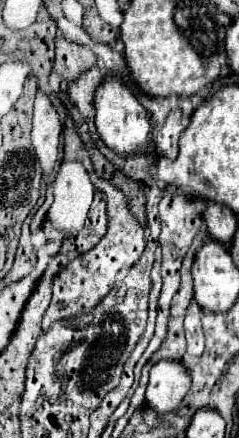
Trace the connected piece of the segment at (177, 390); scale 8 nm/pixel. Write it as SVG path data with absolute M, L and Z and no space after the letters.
M170 359L158 361L158 365L154 365L150 371L150 383L146 387L146 407L158 415L166 415L170 411L176 411L178 405L182 403L184 395L188 393L188 389L190 389L190 375L182 367L182 363L170 361Z

